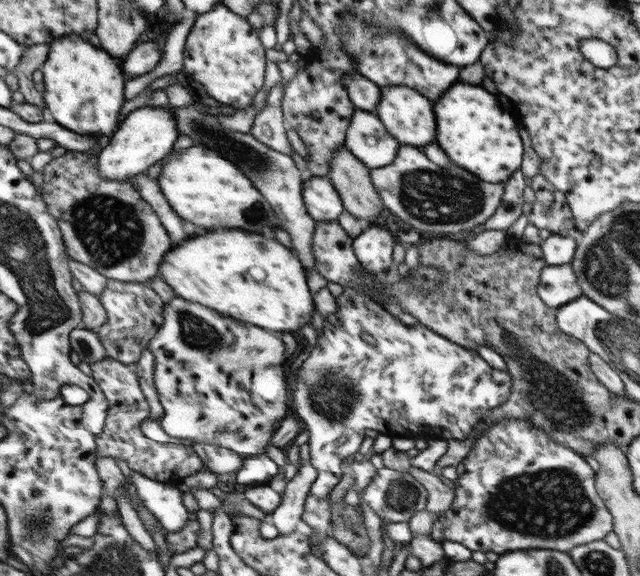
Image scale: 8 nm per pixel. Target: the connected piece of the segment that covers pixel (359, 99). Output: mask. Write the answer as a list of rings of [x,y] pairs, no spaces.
[[[358,72],[347,73],[343,82],[356,109],[375,113],[381,102],[380,86]]]

